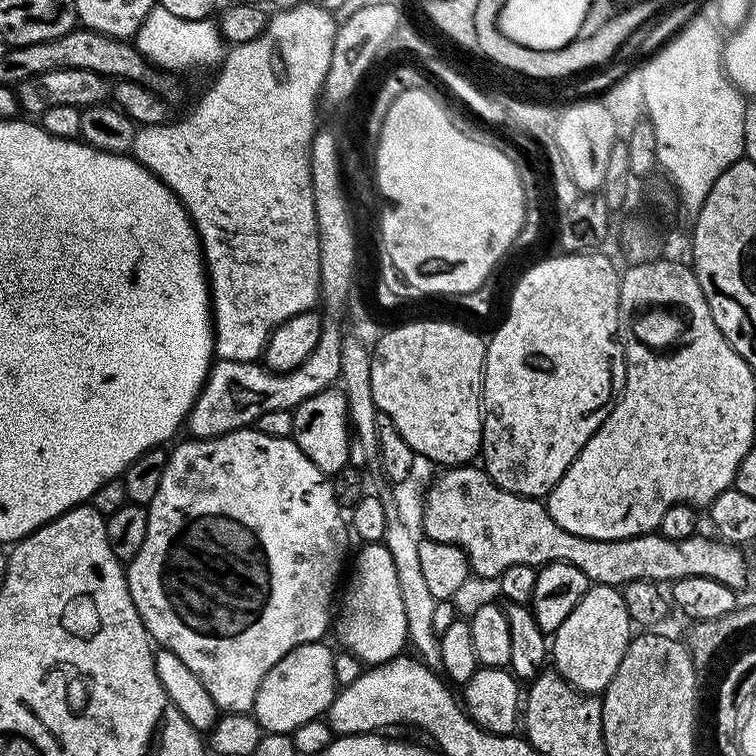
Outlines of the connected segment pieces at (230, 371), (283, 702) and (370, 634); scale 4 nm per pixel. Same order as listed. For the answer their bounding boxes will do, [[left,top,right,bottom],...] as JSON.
[[187,319,345,440],[251,643,338,733],[334,543,408,665]]

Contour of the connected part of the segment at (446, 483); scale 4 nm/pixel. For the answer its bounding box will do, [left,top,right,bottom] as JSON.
[423,466,748,590]

